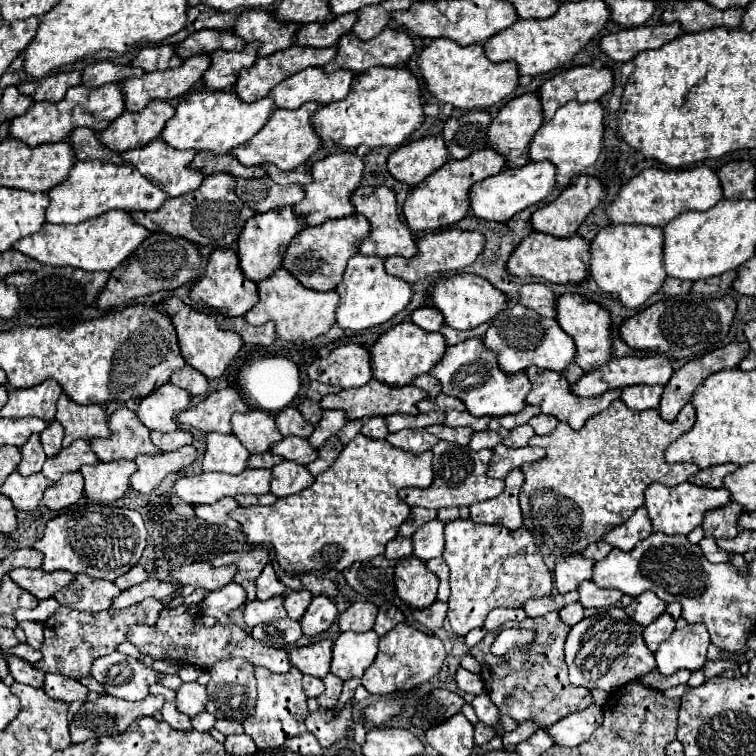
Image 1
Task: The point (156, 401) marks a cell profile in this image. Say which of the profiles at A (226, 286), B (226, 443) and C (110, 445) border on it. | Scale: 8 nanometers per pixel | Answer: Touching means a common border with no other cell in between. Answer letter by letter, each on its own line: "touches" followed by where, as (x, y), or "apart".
A: apart
B: apart
C: touches (142, 422)

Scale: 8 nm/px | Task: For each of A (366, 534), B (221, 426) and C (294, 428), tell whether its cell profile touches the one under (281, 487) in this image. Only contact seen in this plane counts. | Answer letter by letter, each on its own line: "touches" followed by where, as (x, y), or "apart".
A: touches (299, 491)
B: apart
C: apart

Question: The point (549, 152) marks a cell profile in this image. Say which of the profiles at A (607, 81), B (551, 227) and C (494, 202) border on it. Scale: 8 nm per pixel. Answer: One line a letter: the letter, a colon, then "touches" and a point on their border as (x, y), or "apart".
A: touches (568, 102)
B: touches (573, 181)
C: touches (552, 165)

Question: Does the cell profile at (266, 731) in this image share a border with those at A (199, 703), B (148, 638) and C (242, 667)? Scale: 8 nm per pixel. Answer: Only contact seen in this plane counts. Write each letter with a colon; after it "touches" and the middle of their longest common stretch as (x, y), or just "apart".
A: apart
B: touches (272, 670)
C: touches (256, 696)

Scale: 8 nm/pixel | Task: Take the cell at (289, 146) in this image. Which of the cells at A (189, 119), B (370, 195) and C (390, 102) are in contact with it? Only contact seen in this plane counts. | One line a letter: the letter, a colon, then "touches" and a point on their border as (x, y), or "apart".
A: touches (257, 131)
B: apart
C: touches (315, 127)

